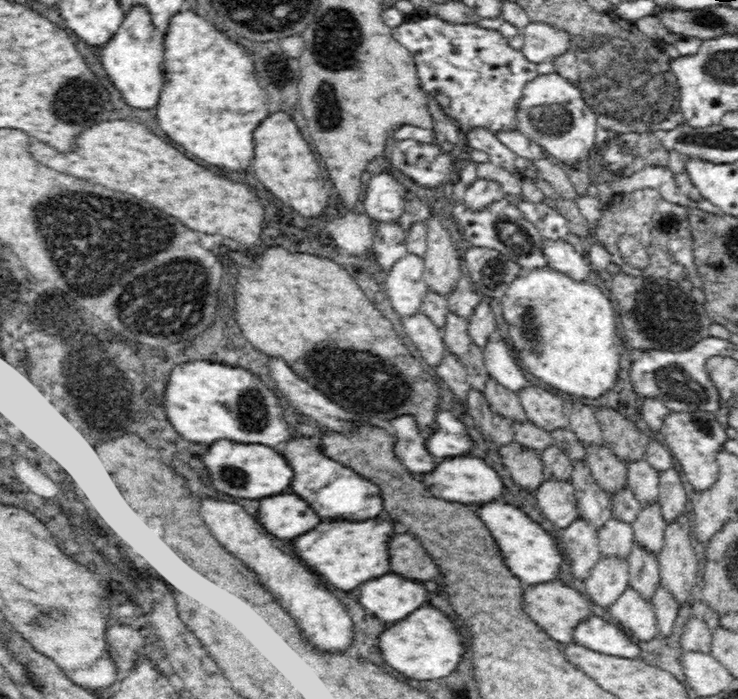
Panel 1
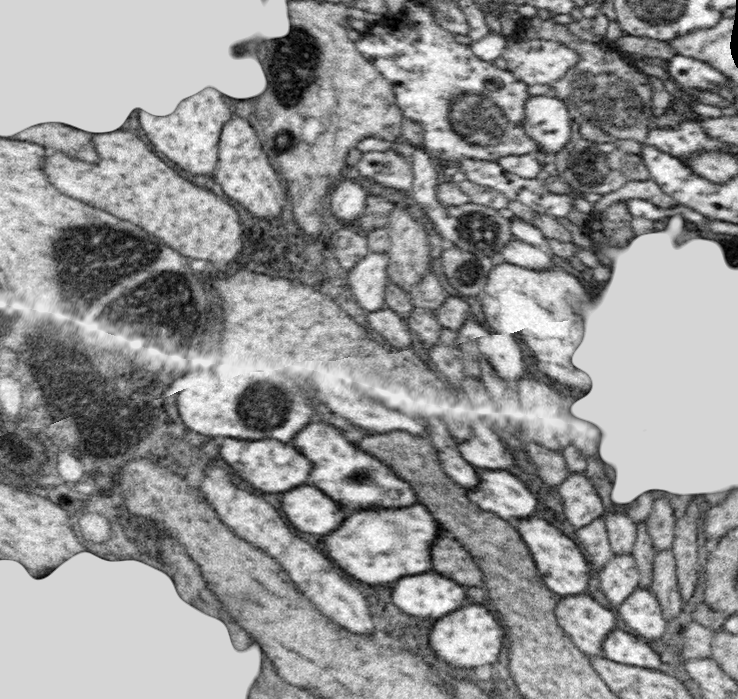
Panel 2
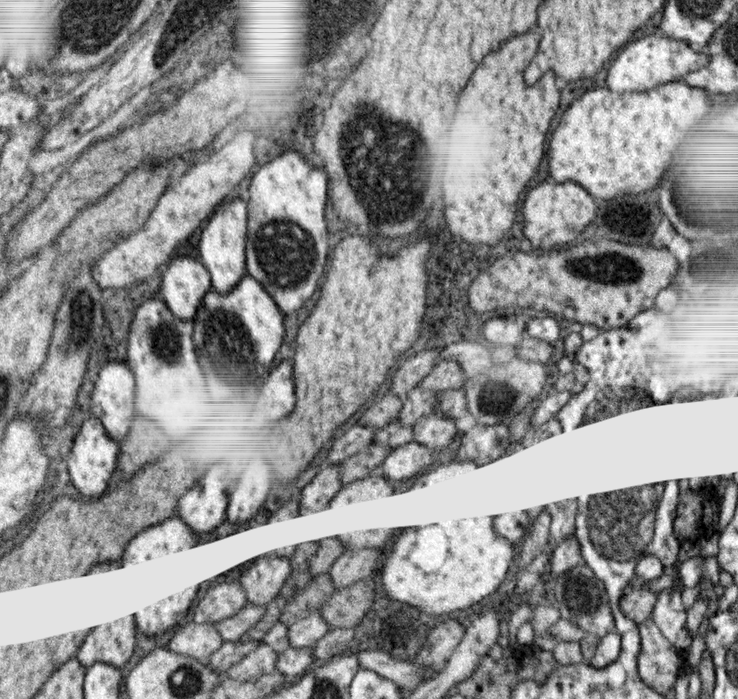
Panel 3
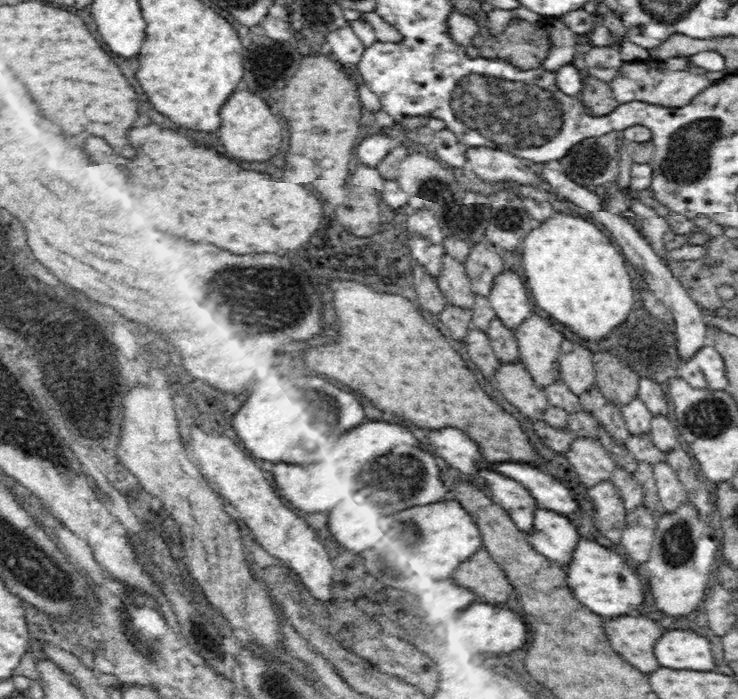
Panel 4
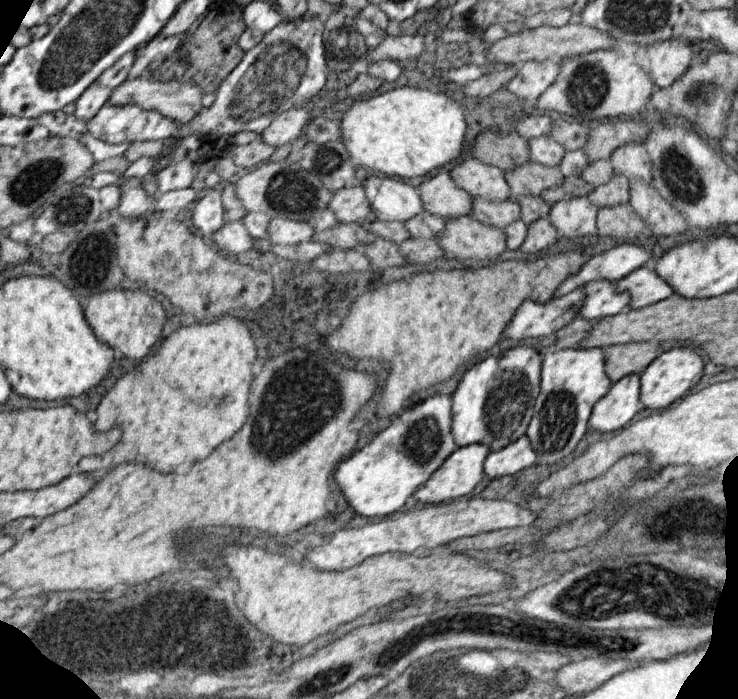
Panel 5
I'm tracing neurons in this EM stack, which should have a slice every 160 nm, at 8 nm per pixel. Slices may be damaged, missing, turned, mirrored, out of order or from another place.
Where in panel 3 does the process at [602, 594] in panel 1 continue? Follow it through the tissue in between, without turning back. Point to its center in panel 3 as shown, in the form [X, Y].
[194, 640]

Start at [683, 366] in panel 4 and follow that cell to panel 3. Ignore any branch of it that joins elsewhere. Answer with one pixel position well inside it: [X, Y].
[372, 698]

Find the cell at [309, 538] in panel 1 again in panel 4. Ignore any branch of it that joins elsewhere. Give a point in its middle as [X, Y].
[429, 541]

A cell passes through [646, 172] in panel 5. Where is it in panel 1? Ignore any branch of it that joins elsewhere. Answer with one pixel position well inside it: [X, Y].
[650, 529]

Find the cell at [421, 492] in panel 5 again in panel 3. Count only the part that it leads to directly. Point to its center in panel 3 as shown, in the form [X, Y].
[221, 250]

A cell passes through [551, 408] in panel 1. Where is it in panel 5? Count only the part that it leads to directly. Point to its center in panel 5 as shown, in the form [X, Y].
[441, 196]

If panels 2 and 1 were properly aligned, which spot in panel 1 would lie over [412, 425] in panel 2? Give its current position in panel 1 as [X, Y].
[403, 430]

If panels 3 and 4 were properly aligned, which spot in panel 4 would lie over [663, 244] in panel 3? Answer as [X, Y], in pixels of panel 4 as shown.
[286, 36]

